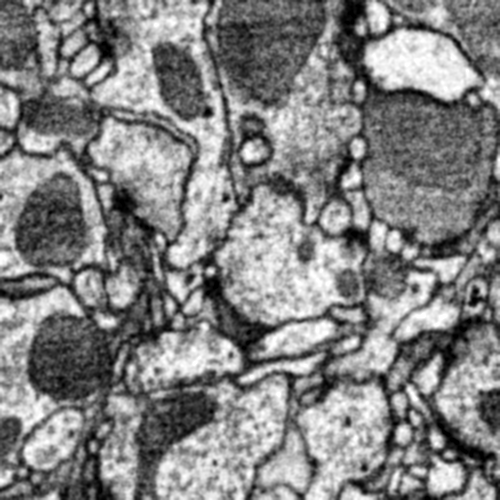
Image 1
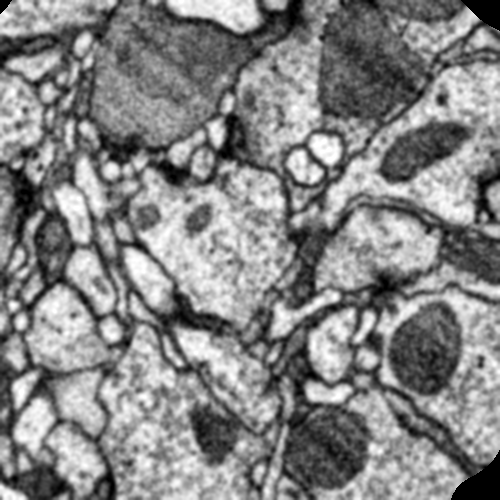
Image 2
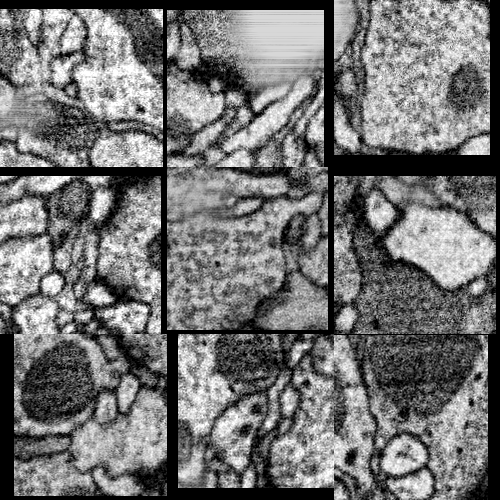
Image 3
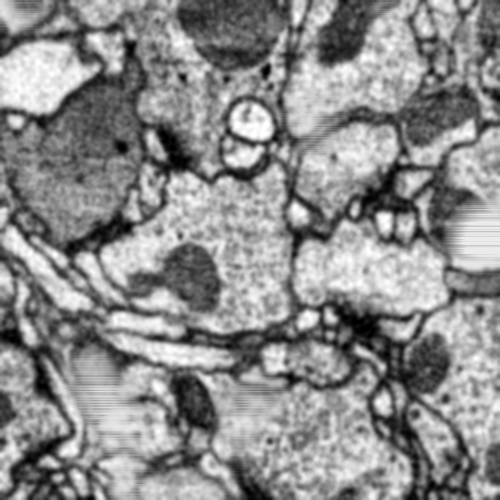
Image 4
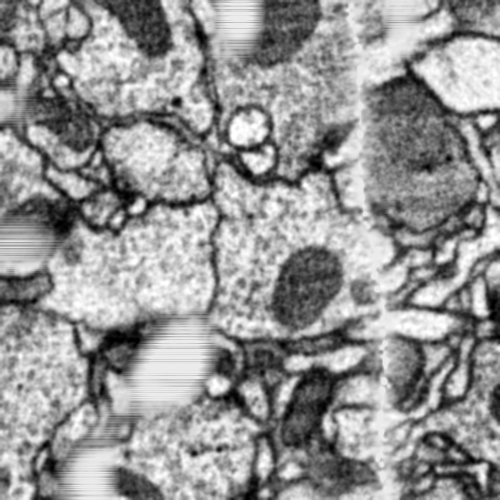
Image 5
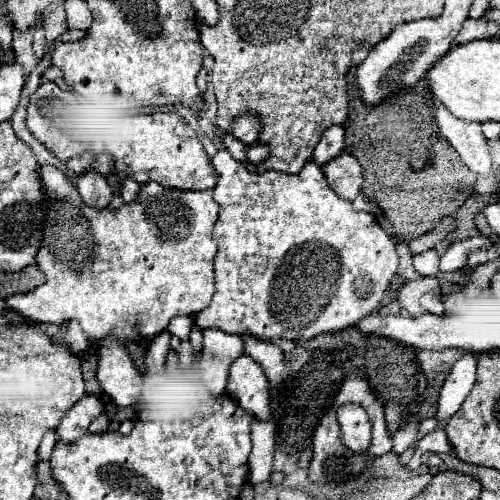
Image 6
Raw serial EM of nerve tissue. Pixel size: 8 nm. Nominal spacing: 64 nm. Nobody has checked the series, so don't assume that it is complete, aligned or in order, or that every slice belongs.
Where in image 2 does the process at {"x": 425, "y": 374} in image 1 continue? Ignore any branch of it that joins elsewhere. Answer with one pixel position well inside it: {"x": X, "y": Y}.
{"x": 18, "y": 256}

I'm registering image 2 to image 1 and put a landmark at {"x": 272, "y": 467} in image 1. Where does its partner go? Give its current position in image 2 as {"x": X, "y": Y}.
{"x": 102, "y": 411}

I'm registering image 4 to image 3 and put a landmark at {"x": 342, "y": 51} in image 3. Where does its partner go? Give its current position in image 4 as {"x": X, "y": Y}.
{"x": 313, "y": 230}

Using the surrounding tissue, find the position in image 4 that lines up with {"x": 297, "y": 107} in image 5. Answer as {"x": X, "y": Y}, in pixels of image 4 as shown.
{"x": 203, "y": 102}

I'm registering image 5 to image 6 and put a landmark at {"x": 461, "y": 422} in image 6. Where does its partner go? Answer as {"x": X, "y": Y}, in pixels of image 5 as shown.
{"x": 460, "y": 417}

